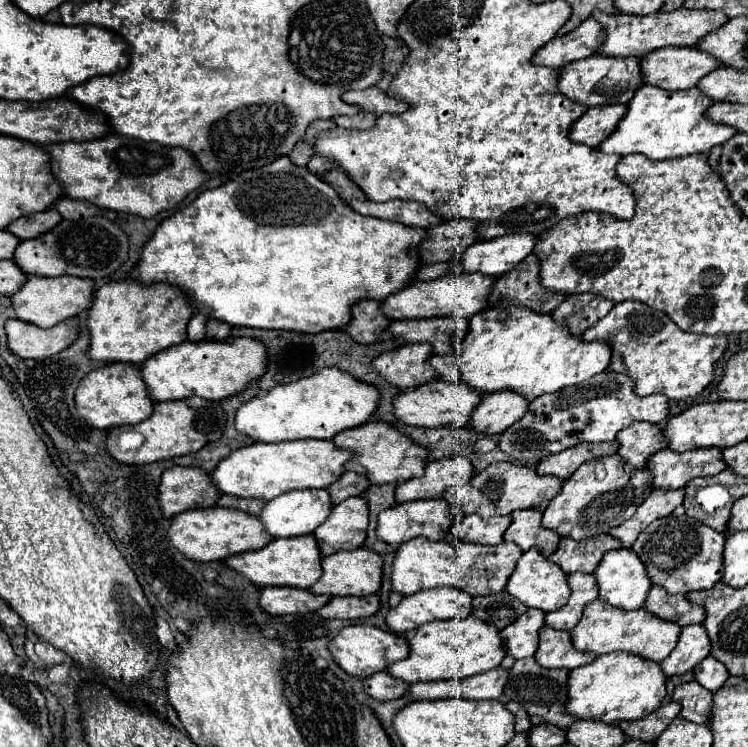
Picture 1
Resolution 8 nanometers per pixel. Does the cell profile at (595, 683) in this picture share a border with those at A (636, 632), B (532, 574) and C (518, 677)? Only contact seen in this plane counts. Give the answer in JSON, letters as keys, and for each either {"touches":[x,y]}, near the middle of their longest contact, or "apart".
{"A":{"touches":[629,653]},"B":"apart","C":{"touches":[567,698]}}

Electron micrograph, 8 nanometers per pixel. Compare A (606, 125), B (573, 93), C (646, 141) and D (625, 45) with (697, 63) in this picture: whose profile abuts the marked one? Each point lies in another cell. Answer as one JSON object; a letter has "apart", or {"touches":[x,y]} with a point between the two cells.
{"A":"apart","B":{"touches":[640,71]},"C":{"touches":[667,89]},"D":{"touches":[667,46]}}

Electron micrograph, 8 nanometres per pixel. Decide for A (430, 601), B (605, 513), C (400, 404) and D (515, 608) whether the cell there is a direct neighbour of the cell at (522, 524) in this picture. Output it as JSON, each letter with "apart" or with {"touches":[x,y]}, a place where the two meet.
{"A":"apart","B":{"touches":[548,528]},"C":"apart","D":"apart"}

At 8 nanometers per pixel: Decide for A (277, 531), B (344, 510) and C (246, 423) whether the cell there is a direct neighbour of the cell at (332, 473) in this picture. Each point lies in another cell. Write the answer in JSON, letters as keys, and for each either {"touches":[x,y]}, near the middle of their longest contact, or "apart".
{"A":{"touches":[296,489]},"B":"apart","C":{"touches":[291,440]}}

